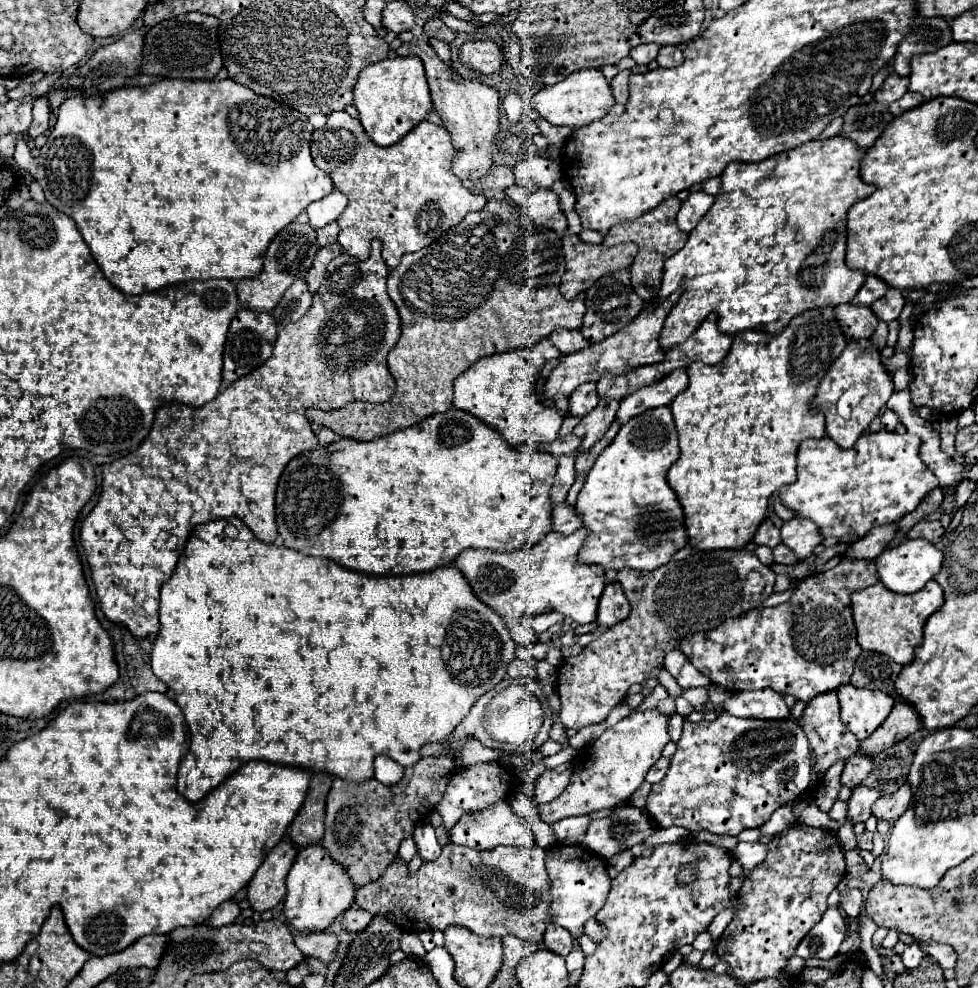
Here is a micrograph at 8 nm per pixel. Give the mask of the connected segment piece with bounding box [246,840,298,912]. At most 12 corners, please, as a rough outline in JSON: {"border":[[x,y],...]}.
{"border":[[282,840],[248,884],[252,910],[272,910],[286,896],[298,848]]}

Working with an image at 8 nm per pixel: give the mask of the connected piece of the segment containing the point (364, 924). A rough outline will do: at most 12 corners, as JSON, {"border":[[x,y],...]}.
{"border":[[366,910],[344,912],[342,922],[350,932],[368,928],[374,916]]}

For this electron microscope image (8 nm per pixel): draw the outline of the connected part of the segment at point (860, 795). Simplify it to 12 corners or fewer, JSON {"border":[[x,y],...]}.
{"border":[[858,786],[850,800],[846,820],[866,822],[878,792]]}

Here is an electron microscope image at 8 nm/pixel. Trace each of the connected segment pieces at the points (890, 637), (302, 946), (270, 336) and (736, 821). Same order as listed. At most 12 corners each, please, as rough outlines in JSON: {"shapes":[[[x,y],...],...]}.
{"shapes":[[[932,580],[916,594],[882,582],[852,594],[862,650],[914,660],[944,602]],[[302,932],[294,944],[306,958],[330,964],[340,946],[338,936]],[[238,310],[224,346],[222,380],[260,368],[278,324],[270,314]],[[794,718],[684,720],[648,816],[738,836],[810,784]]]}

